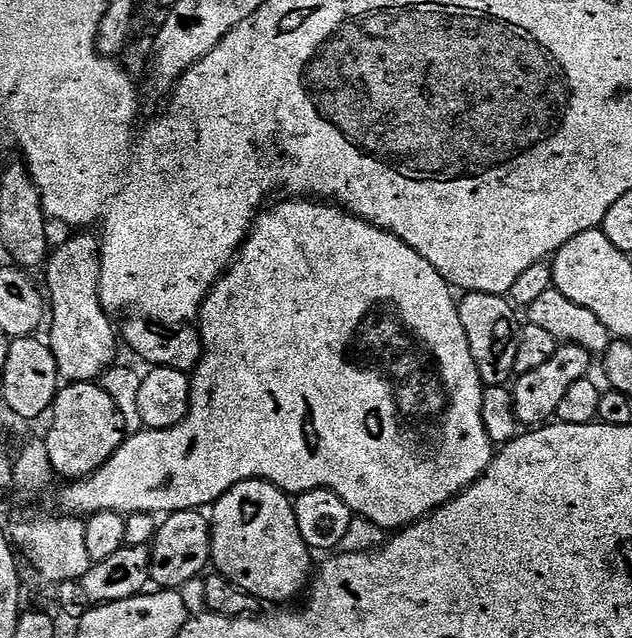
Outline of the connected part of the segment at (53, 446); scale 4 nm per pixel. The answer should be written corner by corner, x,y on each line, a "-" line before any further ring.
73,381
65,384
56,395
56,401
50,410
51,417
52,426
46,434
46,449
50,451
53,474
60,476
61,473
62,476
68,477
64,479
83,479
97,473
118,451
126,436
122,411
118,409
114,399
106,393
102,385
95,381

